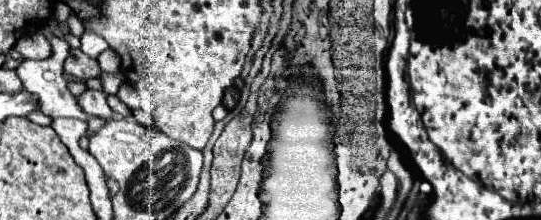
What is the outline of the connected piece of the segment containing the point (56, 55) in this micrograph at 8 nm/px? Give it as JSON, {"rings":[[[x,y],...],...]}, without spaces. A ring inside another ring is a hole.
{"rings":[[[47,26],[41,29],[41,33],[50,41],[52,46],[52,55],[48,59],[42,59],[42,61],[32,61],[32,59],[22,59],[18,69],[16,69],[16,75],[20,77],[20,81],[24,83],[24,87],[34,93],[38,97],[38,101],[42,103],[42,113],[56,119],[56,117],[78,117],[78,119],[88,119],[86,113],[82,113],[82,109],[78,109],[78,103],[74,101],[74,95],[68,91],[66,83],[64,83],[64,73],[62,73],[62,63],[64,59],[68,57],[70,53],[70,45],[56,37],[54,33],[51,33]]]}

